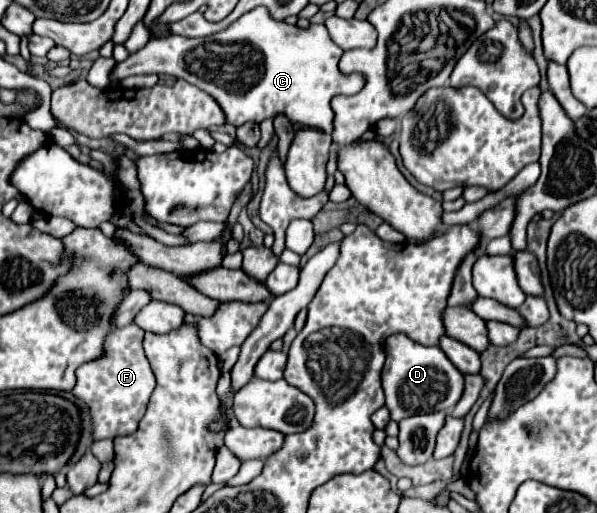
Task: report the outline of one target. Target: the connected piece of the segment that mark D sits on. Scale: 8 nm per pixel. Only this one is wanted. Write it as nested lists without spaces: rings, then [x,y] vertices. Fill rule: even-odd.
[[[403,333],[385,339],[385,365],[381,371],[381,385],[385,391],[385,407],[393,421],[401,421],[419,413],[449,411],[463,395],[463,375],[443,355],[439,347],[425,347]]]

